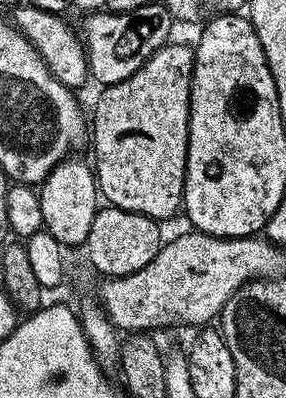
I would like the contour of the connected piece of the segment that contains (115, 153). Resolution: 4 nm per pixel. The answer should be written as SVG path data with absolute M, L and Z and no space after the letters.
M168 42L156 54L152 54L152 58L148 58L148 62L144 62L144 66L140 66L140 70L136 70L136 74L132 74L132 78L128 78L124 82L105 85L101 89L102 93L99 94L98 101L94 104L94 124L92 120L92 136L94 132L92 171L98 182L101 199L107 205L123 208L136 214L144 214L159 222L165 222L177 210L179 213L184 204L186 190L186 147L188 146L188 126L190 125L190 79L194 73L194 48L191 45L174 43Z

